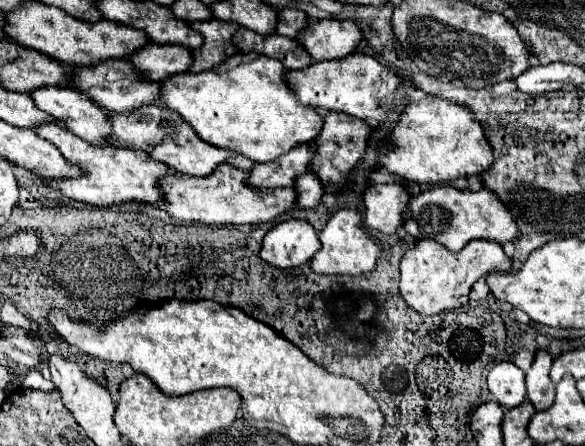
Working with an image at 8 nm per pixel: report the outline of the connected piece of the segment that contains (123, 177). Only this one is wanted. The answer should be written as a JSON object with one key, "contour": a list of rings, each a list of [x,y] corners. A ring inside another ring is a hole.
{"contour":[[[54,124],[40,126],[36,134],[42,138],[48,138],[70,164],[76,164],[84,170],[80,178],[62,178],[62,180],[44,182],[50,188],[60,190],[64,196],[84,204],[92,204],[92,206],[112,206],[112,204],[124,204],[124,202],[164,204],[164,198],[160,194],[160,178],[170,174],[170,168],[166,164],[160,164],[158,160],[152,160],[146,152],[116,148],[112,144],[92,146],[80,140],[76,134],[62,130]]]}

